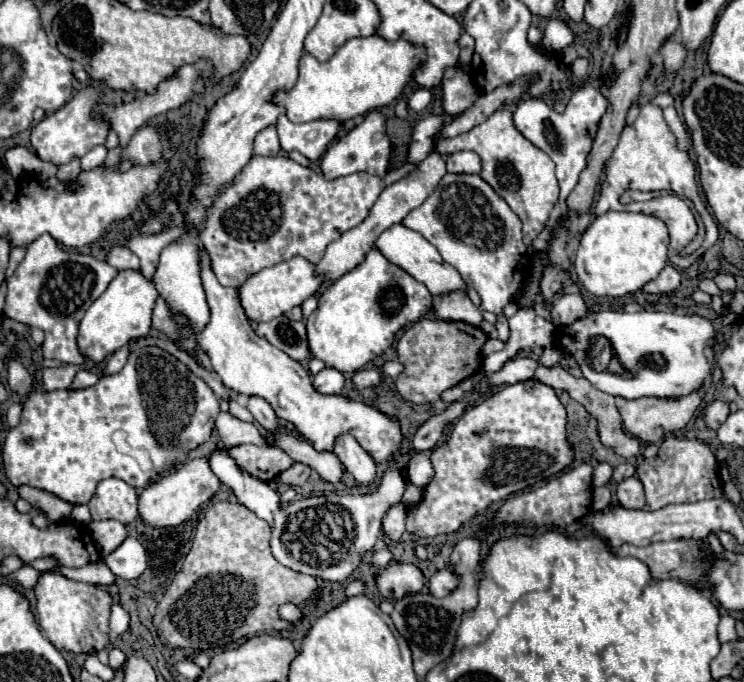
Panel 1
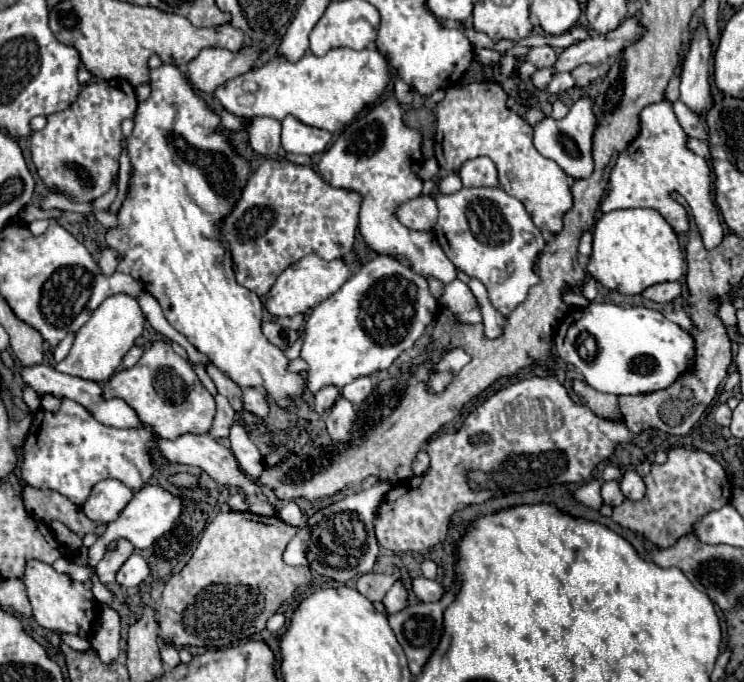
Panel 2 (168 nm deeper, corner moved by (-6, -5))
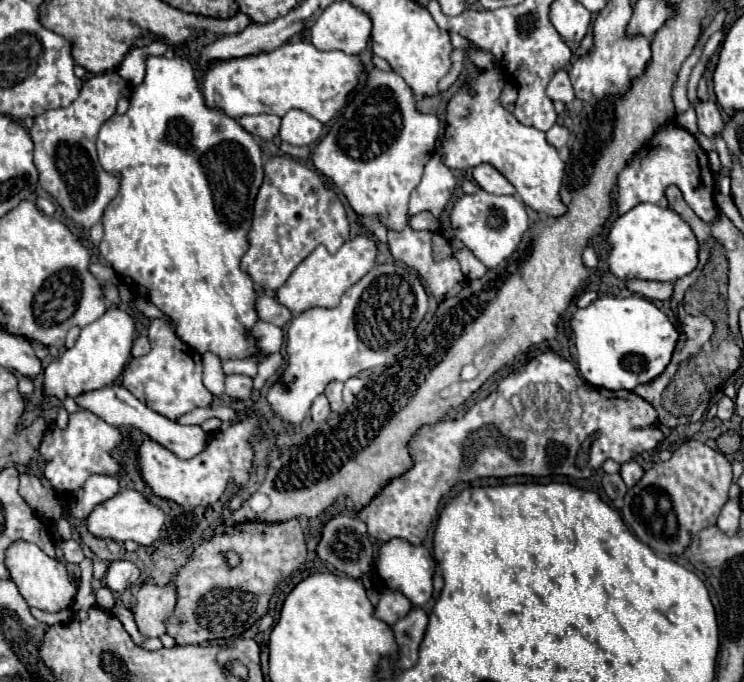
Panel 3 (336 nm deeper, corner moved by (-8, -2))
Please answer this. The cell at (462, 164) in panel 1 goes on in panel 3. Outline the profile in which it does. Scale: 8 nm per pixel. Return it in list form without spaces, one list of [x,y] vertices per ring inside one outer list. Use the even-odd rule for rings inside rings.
[[[478,164],[472,170],[472,176],[476,184],[490,194],[516,194],[514,186],[492,164]]]

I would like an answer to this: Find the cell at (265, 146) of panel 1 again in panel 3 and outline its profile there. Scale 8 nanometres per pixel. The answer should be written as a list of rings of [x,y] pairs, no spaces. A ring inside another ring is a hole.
[[[258,114],[258,116],[242,116],[238,118],[238,124],[248,130],[252,136],[262,140],[274,140],[280,132],[280,118],[272,114]]]

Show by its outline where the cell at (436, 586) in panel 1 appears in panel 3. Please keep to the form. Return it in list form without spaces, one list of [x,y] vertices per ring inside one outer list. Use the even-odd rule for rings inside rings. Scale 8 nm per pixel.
[[[390,540],[380,548],[380,556],[376,562],[376,576],[386,588],[400,590],[414,606],[424,606],[432,598],[432,574],[434,560],[424,546],[410,546],[406,540]]]

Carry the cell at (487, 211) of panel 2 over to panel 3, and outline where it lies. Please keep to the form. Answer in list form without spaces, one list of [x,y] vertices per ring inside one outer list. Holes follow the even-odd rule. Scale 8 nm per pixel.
[[[484,190],[460,196],[450,212],[450,230],[486,268],[496,268],[520,244],[522,234],[528,230],[528,214],[516,196],[496,196]]]

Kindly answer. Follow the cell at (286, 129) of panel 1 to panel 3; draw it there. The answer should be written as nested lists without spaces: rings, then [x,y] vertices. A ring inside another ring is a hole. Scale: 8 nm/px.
[[[290,110],[282,118],[280,138],[294,146],[312,146],[322,136],[322,124],[302,110]]]

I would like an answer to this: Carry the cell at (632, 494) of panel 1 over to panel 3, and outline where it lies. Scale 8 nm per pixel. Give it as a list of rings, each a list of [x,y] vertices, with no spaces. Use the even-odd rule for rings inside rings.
[[[626,462],[620,468],[620,476],[628,488],[632,488],[642,478],[642,474],[644,474],[644,470],[636,462]]]

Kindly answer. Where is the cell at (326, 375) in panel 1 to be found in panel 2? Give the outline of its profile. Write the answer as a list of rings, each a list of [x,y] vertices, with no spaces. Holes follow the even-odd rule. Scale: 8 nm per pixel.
[[[332,385],[320,389],[320,391],[314,395],[314,411],[316,411],[318,415],[324,415],[324,413],[334,405],[334,401],[338,399],[338,395],[340,395],[340,391],[338,391],[336,387],[332,387]]]

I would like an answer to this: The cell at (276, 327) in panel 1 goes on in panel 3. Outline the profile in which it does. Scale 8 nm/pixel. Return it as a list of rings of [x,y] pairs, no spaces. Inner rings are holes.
[[[256,322],[256,326],[252,328],[252,334],[256,338],[258,350],[264,354],[274,354],[276,350],[280,350],[284,346],[284,332],[282,328],[268,324],[268,322]]]

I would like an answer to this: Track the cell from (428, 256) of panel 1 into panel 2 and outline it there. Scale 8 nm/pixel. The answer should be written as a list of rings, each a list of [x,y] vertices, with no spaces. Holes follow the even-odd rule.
[[[388,95],[382,103],[376,103],[370,109],[366,107],[366,111],[344,129],[330,149],[322,153],[318,173],[328,185],[354,191],[362,197],[358,229],[368,247],[380,255],[404,255],[420,275],[438,277],[442,283],[450,283],[456,277],[456,267],[444,255],[436,237],[432,233],[424,235],[406,229],[396,219],[396,209],[418,197],[422,191],[422,181],[418,177],[422,167],[422,135],[416,129],[410,129],[402,115],[402,105],[394,95]]]

